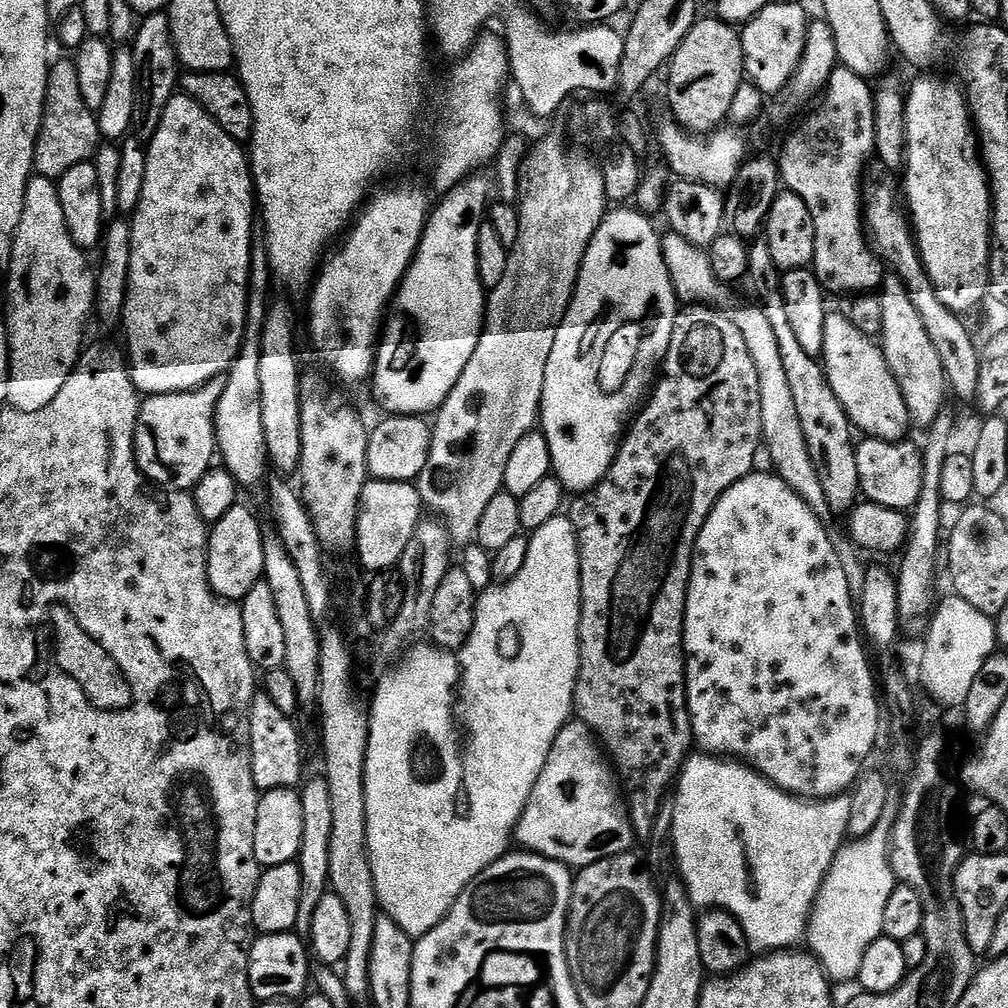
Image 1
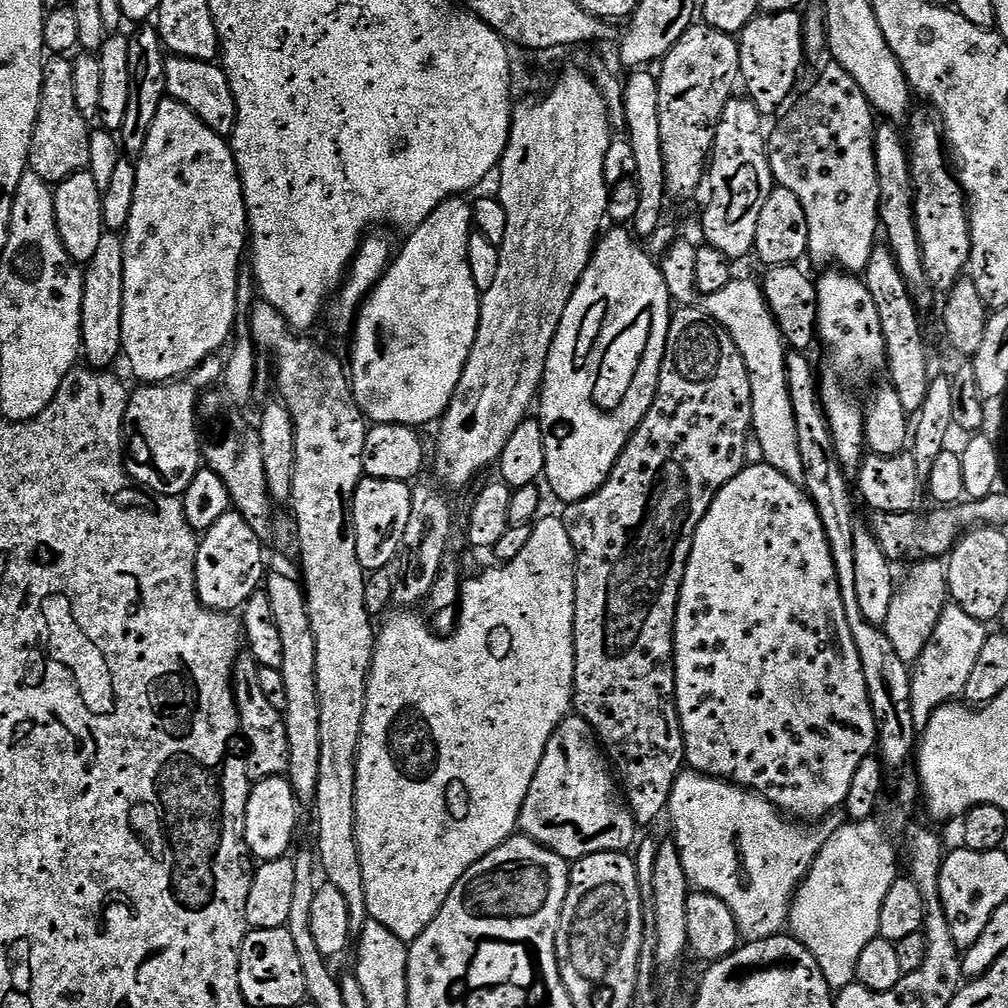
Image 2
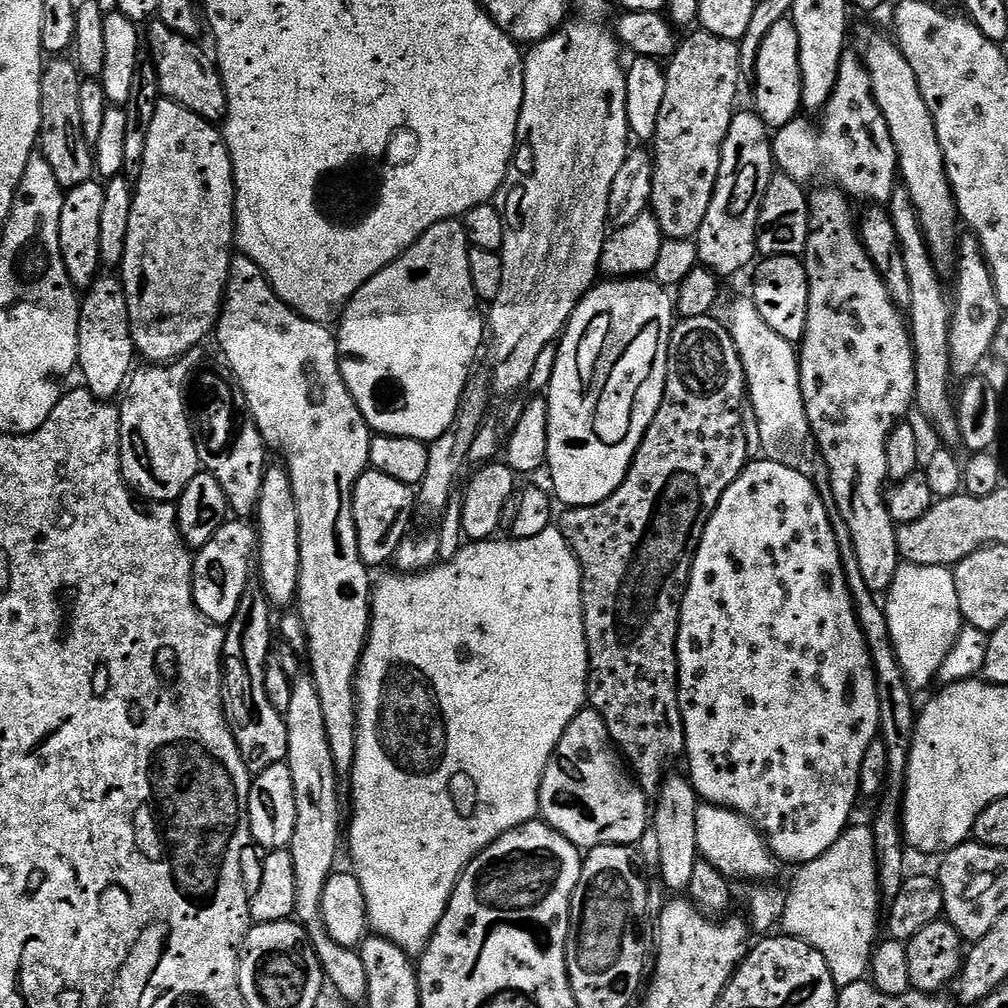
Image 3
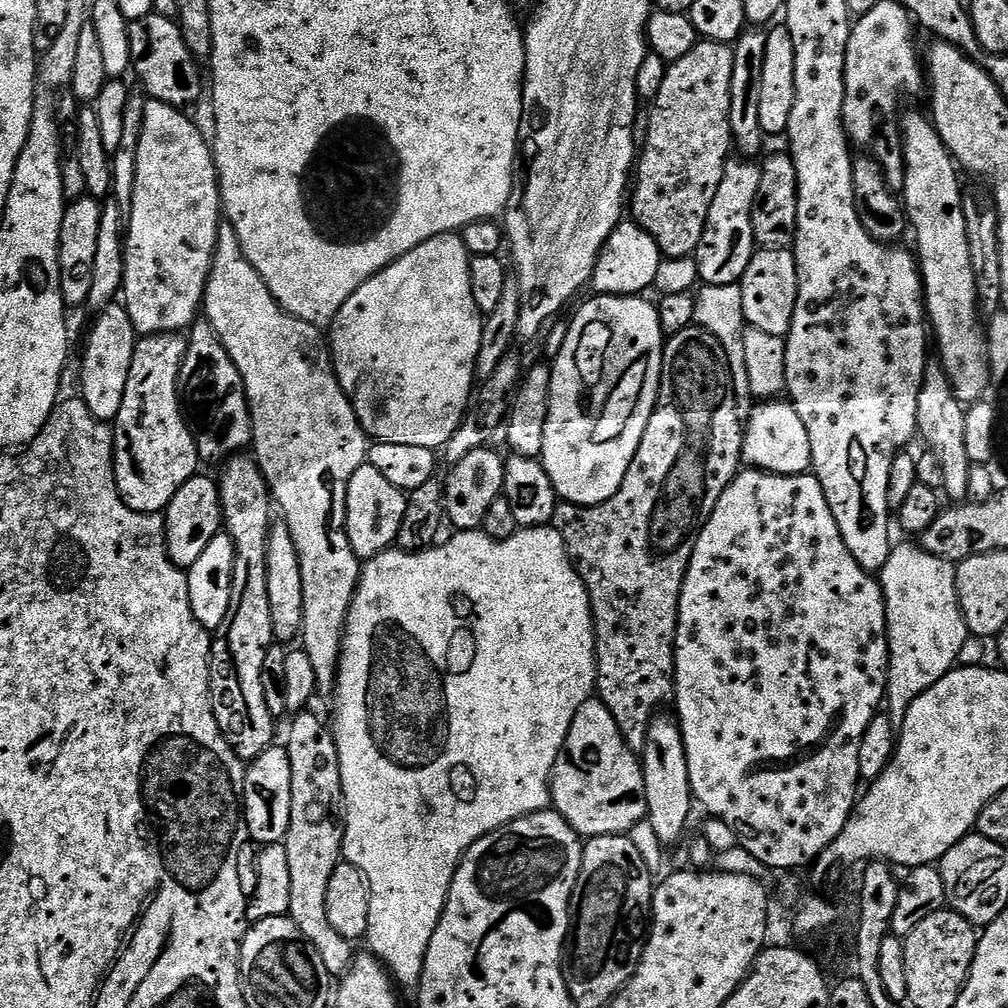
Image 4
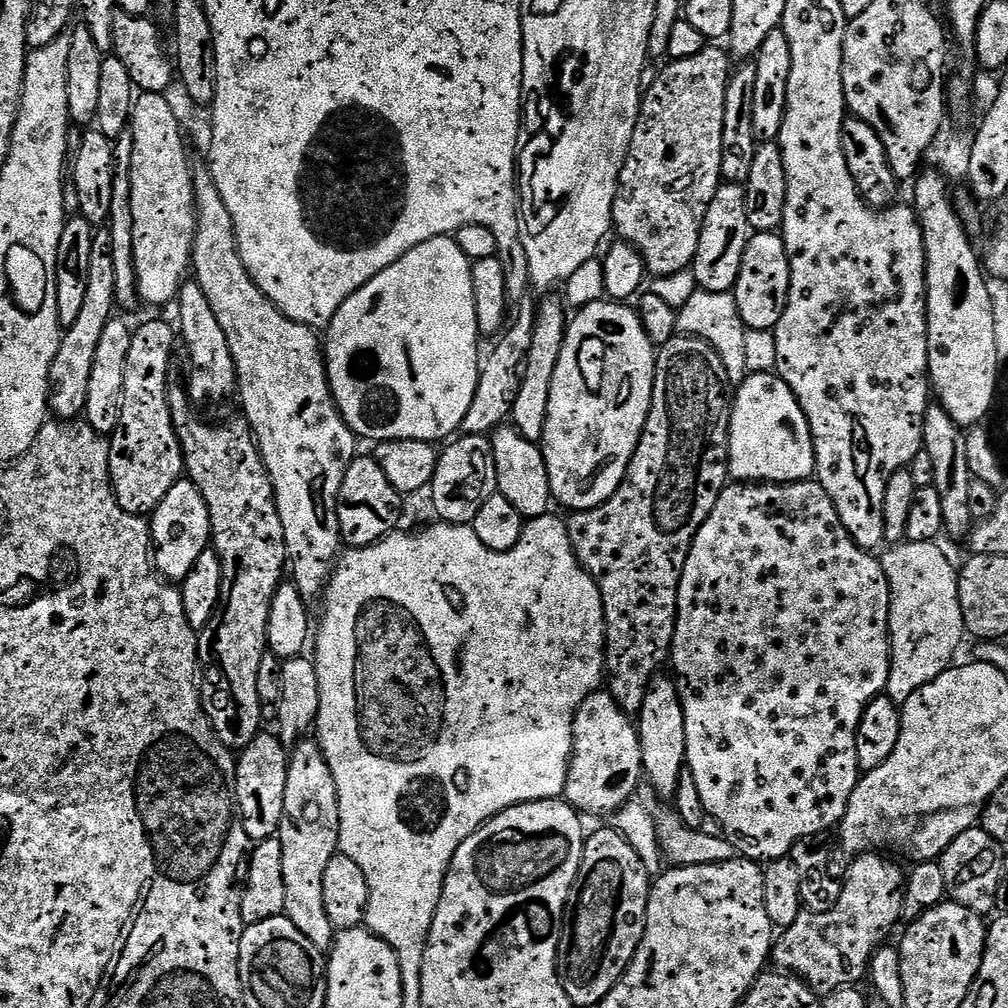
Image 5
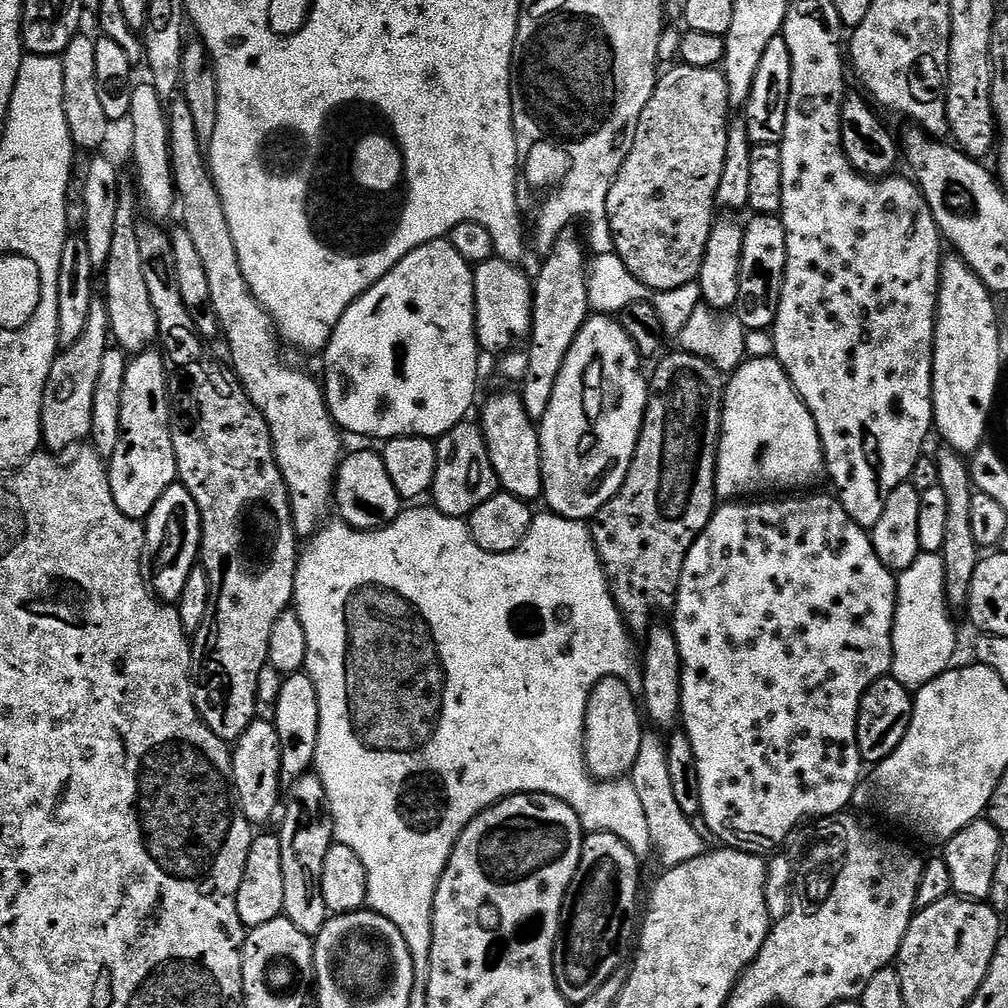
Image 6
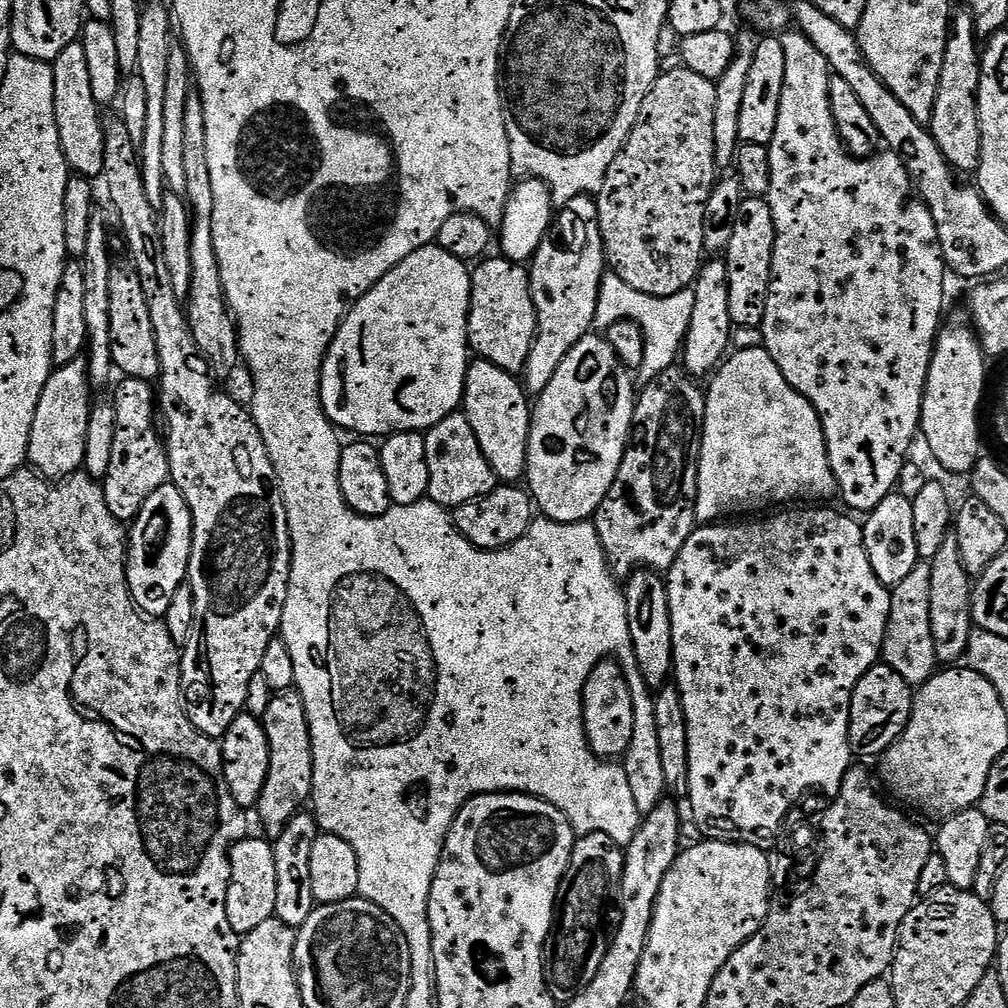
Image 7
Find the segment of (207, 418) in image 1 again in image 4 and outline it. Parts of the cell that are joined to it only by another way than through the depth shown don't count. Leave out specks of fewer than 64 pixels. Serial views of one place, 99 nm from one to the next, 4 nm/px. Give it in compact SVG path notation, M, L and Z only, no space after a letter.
M179 332L140 336L136 342L126 398L122 398L122 410L114 421L116 453L112 455L120 497L135 512L163 513L202 464L193 429L180 413L179 374L187 348L188 337Z

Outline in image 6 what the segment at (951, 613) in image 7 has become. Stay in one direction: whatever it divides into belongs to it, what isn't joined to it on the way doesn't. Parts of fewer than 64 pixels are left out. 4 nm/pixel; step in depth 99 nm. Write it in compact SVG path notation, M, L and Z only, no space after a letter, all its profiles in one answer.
M940 446L934 452L934 459L938 468L938 487L946 496L946 538L942 541L939 553L945 564L945 594L953 609L963 609L968 602L974 570L982 559L982 550L974 542L974 533L970 527L970 498L974 489L968 473L968 460L961 453Z

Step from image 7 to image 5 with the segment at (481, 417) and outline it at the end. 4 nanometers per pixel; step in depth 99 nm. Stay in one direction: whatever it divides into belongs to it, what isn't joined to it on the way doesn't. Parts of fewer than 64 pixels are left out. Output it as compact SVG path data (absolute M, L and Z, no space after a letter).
M514 426L496 428L490 439L496 467L497 492L501 492L513 504L514 510L518 510L518 514L522 514L525 521L549 515L548 504L551 505L553 499L543 447L539 443L527 440Z

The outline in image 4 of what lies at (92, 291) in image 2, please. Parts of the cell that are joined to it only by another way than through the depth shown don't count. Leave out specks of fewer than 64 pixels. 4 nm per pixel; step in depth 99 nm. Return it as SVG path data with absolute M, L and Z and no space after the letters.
M123 303L107 304L95 316L88 345L84 348L84 362L80 366L79 395L95 420L112 422L118 410L122 410L122 398L126 398L126 378L130 378L130 362L134 362L138 333Z

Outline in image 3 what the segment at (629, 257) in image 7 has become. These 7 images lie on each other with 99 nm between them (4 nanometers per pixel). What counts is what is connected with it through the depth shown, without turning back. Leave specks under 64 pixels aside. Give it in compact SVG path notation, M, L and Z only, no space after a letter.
M703 30L693 31L679 41L676 53L666 64L666 94L661 113L658 114L654 137L653 194L650 211L656 216L658 226L667 239L690 240L702 226L706 210L710 210L710 198L718 182L718 166L722 158L722 142L730 130L730 122L737 111L740 91L740 45L735 40L718 38Z

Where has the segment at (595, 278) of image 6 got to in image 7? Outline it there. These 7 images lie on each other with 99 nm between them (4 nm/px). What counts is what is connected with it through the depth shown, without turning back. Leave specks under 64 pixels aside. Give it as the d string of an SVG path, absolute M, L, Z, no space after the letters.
M608 274L600 284L595 327L607 330L610 326L614 326L614 322L623 320L632 320L639 326L646 342L646 354L642 358L638 376L639 379L642 378L641 381L647 382L677 363L693 314L694 287L678 290L678 294L655 296L654 294L642 294L642 290L634 290L634 286L626 286L622 278Z

